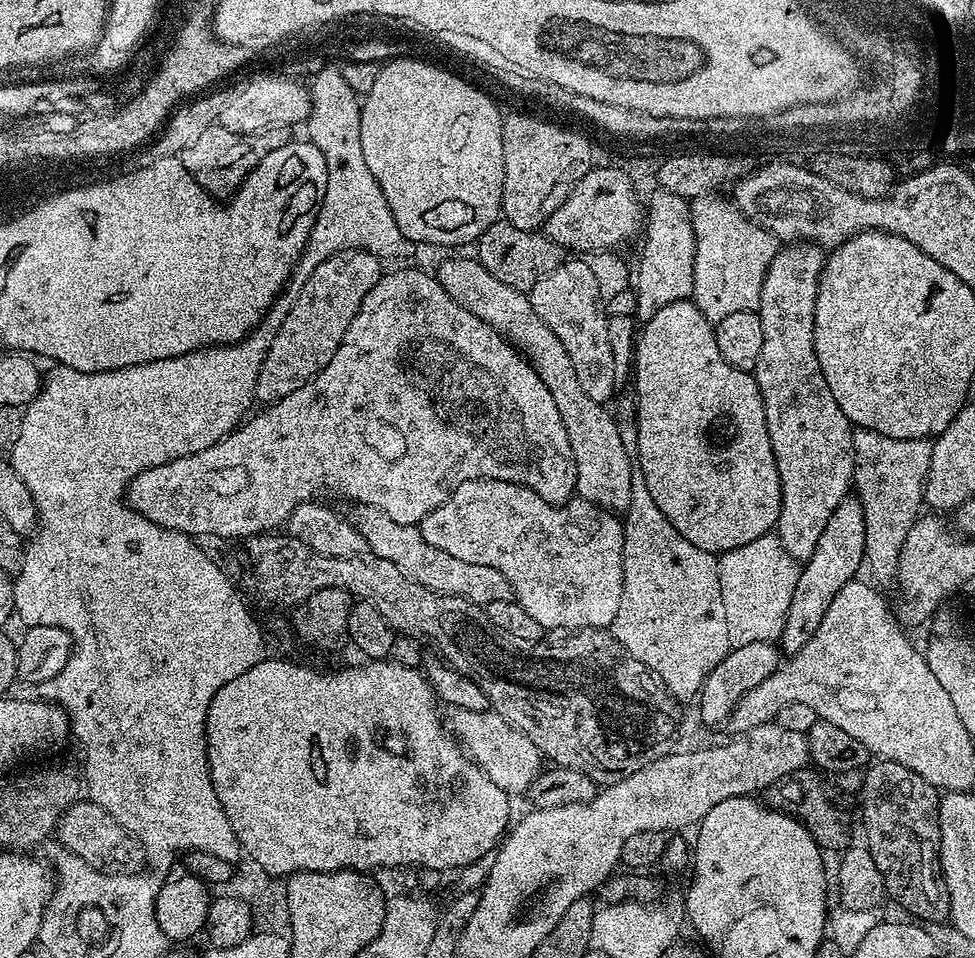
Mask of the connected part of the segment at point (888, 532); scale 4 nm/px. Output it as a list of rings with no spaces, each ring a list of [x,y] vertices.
[[[856,428],[852,433],[852,483],[862,506],[862,518],[866,518],[864,559],[880,580],[895,577],[902,542],[906,542],[906,534],[921,515],[931,457],[931,439],[899,440],[869,428]]]

